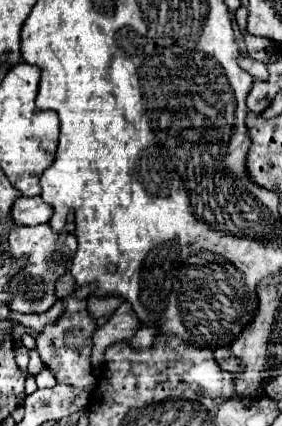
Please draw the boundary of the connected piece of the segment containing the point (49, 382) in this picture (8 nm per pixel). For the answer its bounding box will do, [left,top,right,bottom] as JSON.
[35,366,57,388]

